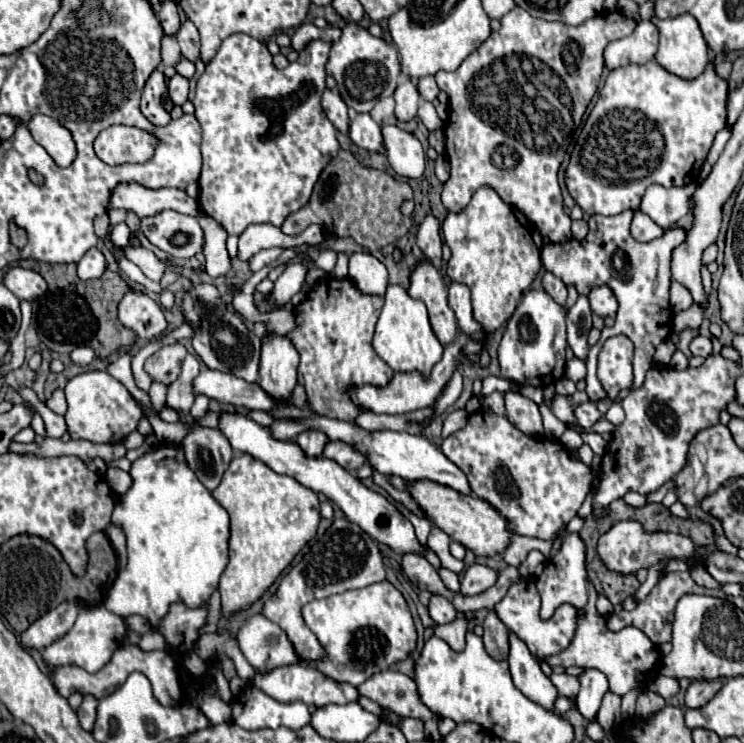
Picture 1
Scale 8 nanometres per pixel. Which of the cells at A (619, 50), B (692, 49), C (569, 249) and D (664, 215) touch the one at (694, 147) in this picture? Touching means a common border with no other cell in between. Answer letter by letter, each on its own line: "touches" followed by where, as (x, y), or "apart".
A: touches (631, 63)
B: touches (678, 75)
C: touches (612, 215)
D: touches (663, 187)

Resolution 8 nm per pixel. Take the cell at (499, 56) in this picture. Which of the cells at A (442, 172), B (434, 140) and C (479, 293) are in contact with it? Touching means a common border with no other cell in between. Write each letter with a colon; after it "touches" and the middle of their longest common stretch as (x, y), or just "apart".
A: touches (450, 168)
B: touches (445, 141)
C: touches (505, 203)

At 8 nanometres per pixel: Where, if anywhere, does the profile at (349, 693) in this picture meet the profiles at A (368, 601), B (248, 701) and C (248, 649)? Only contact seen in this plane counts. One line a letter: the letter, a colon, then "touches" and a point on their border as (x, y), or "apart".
A: touches (327, 675)
B: touches (281, 701)
C: touches (276, 667)

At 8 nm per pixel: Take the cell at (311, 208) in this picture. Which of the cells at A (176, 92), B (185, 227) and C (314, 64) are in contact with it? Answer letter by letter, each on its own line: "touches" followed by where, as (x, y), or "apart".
A: apart
B: apart
C: touches (312, 189)

